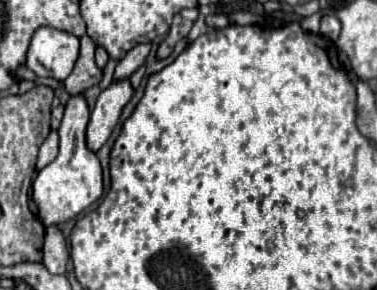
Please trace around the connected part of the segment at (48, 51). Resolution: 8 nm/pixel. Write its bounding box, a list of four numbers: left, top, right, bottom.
[26,27,80,81]

